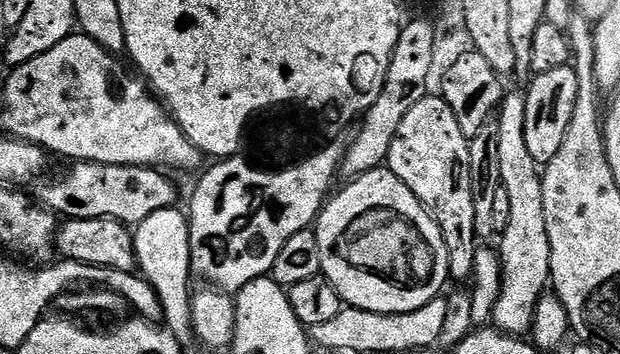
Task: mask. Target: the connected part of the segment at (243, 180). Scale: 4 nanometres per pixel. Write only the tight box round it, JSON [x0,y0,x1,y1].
[186,141,345,293]

